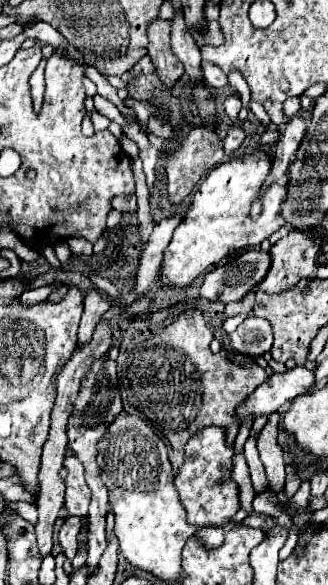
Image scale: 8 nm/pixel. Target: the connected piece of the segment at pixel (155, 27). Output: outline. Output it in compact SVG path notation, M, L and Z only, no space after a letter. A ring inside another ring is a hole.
M157 19L149 25L147 53L149 53L149 57L155 65L155 71L157 71L159 79L163 81L163 85L167 89L171 89L185 73L185 69L181 67L181 61L171 51L169 35L171 35L171 21Z

